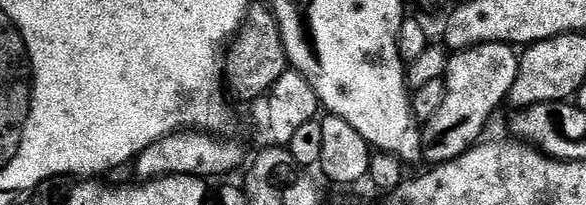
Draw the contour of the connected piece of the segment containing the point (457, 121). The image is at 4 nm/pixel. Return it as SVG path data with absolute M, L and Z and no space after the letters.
M484 41L468 49L459 49L447 60L441 101L425 122L426 129L424 125L420 133L423 143L421 156L430 160L431 166L456 159L481 138L478 136L482 128L510 94L512 83L518 77L519 60L515 46L501 41Z

